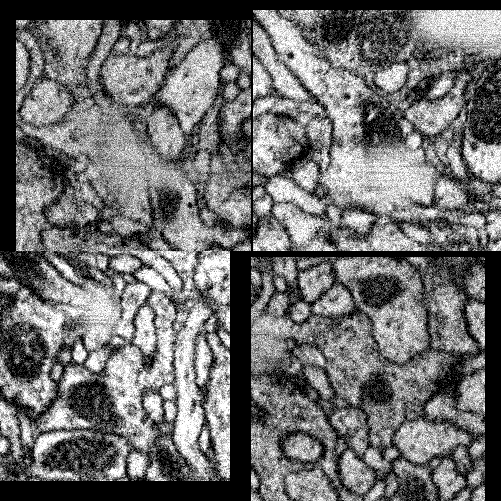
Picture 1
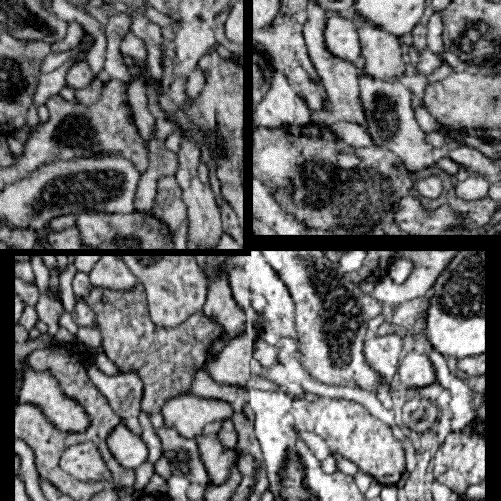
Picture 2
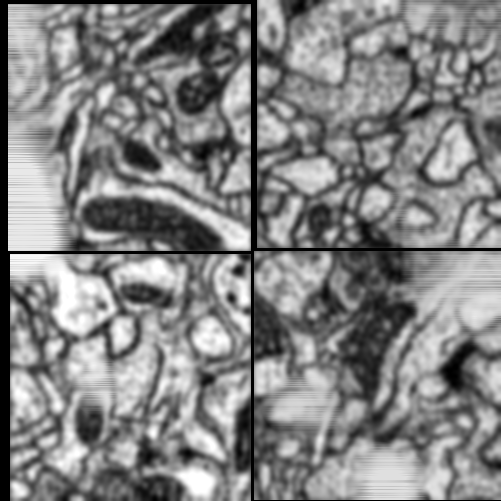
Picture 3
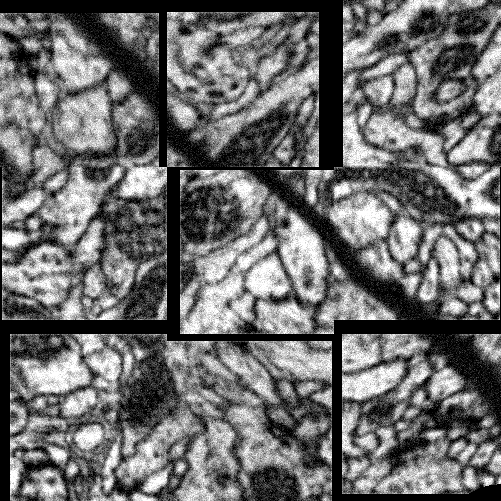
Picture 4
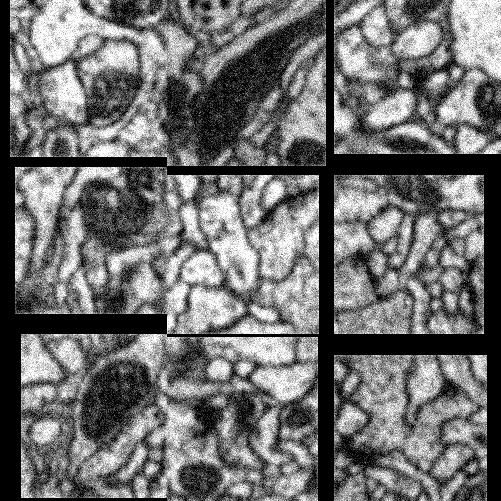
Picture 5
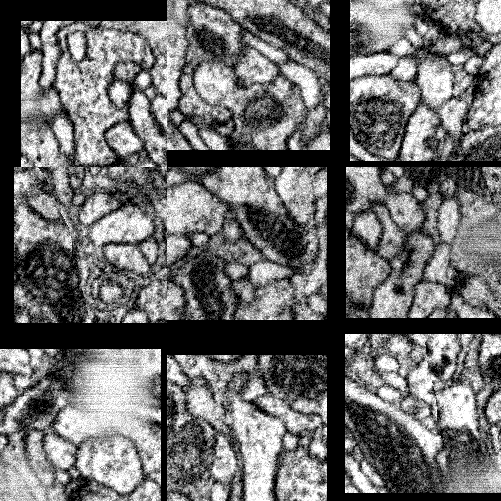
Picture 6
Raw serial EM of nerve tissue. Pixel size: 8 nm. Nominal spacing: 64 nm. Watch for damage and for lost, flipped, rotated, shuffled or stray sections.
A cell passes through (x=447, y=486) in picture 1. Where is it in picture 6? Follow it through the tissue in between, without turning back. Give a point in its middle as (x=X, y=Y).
(x=170, y=314)

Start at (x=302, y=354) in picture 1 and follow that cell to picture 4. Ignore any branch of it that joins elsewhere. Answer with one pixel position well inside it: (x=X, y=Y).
(x=427, y=290)

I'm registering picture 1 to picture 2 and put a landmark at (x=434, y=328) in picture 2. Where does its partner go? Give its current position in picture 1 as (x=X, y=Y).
(x=465, y=157)

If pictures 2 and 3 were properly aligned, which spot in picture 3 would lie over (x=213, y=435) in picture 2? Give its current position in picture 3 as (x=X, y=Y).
(x=282, y=193)

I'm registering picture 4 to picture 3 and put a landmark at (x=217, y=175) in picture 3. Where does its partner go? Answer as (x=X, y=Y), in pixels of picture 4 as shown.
(x=451, y=141)

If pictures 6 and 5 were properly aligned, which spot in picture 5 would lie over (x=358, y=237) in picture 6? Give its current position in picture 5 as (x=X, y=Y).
(x=277, y=210)

